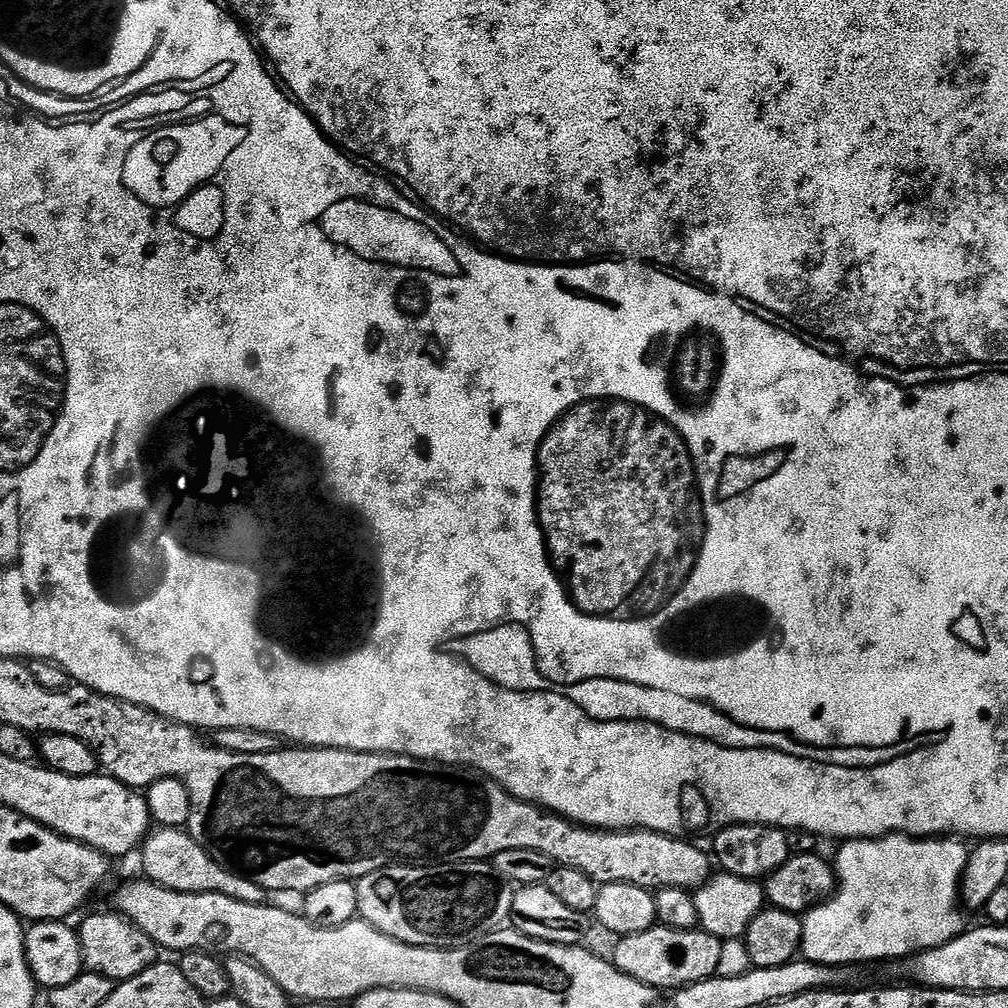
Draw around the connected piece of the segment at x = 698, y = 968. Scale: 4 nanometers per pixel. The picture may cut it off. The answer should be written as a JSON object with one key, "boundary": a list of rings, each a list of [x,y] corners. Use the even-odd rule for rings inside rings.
{"boundary":[[[654,926],[638,934],[619,937],[610,959],[618,971],[657,990],[685,988],[687,984],[709,980],[718,973],[722,941],[703,930],[674,930]]]}

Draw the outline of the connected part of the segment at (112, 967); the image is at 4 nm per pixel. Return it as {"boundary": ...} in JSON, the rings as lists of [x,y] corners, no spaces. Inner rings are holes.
{"boundary":[[[96,912],[86,917],[78,924],[78,931],[85,969],[119,982],[142,974],[142,970],[157,963],[158,945],[134,921],[112,912]]]}

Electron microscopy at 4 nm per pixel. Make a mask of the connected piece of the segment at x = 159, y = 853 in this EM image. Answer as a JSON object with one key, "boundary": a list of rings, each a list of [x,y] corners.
{"boundary":[[[161,828],[149,831],[145,836],[138,857],[144,863],[143,875],[158,886],[175,892],[190,894],[226,894],[247,904],[268,904],[278,910],[286,910],[295,916],[301,915],[305,893],[298,890],[274,890],[267,892],[250,878],[239,876],[229,868],[223,868],[184,828]]]}

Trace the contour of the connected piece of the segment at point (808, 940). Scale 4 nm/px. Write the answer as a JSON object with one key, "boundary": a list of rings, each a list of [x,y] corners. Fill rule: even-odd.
{"boundary":[[[893,834],[891,836],[877,836],[875,840],[846,840],[839,845],[834,859],[834,871],[836,873],[837,885],[832,897],[818,904],[814,908],[808,909],[803,913],[803,924],[799,951],[803,959],[814,962],[815,964],[851,964],[853,966],[865,966],[872,964],[875,960],[892,960],[900,962],[905,958],[911,958],[917,952],[925,952],[931,948],[941,948],[946,942],[950,942],[954,937],[959,936],[965,931],[965,913],[962,911],[962,897],[960,895],[960,879],[964,876],[964,867],[968,864],[967,847],[963,848],[961,841],[956,838],[917,838],[914,836],[901,836]]]}

